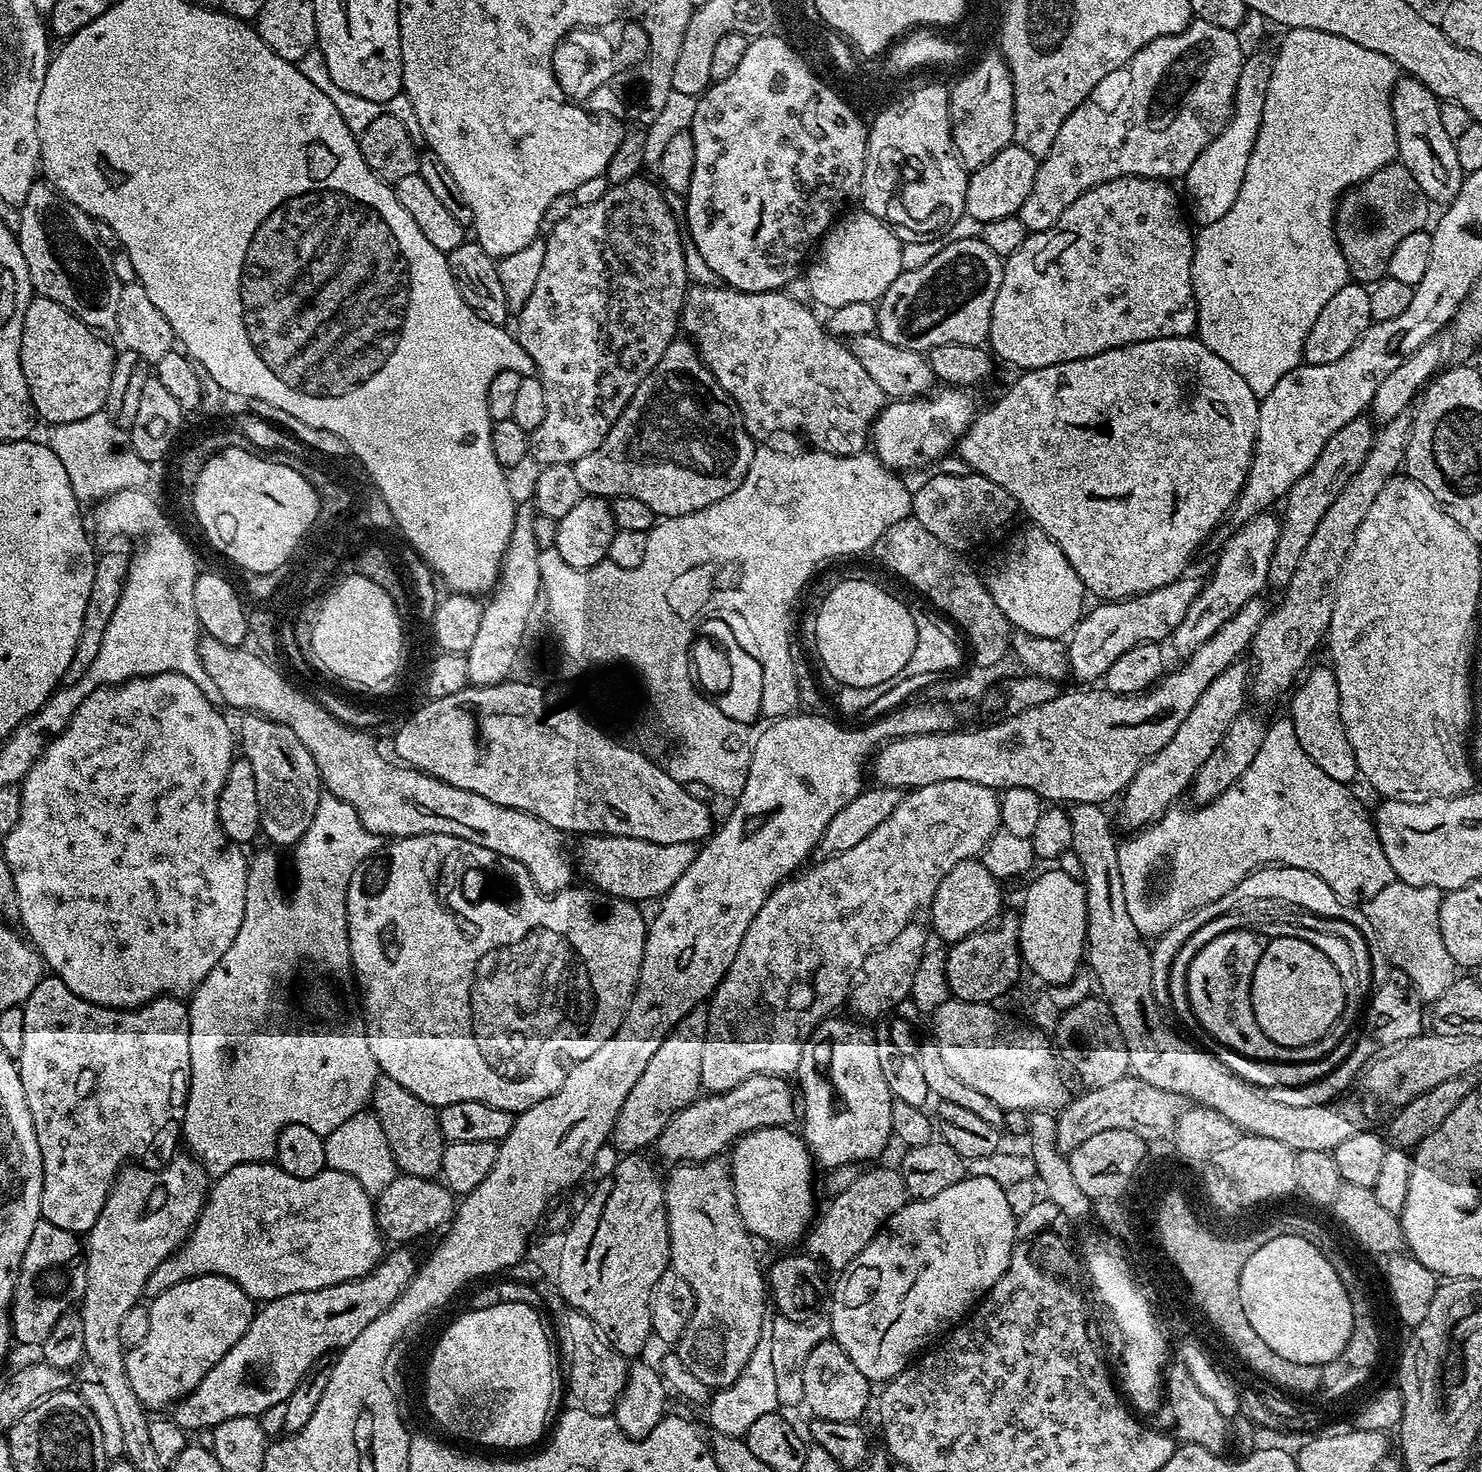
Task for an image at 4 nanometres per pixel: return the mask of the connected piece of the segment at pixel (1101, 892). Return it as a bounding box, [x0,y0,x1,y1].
[1068,804,1376,1153]

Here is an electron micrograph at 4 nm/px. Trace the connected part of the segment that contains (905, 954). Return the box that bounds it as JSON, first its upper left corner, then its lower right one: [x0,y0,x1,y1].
[850,922,930,1022]

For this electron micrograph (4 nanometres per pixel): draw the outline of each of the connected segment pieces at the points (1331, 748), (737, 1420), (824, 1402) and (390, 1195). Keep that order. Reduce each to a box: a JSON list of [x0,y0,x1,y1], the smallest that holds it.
[[1287,666,1358,785],[706,1303,779,1437],[802,1338,873,1422],[374,1175,456,1242]]

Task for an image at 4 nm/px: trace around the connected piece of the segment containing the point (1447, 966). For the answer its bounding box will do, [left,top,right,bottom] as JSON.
[1367,882,1458,1002]

